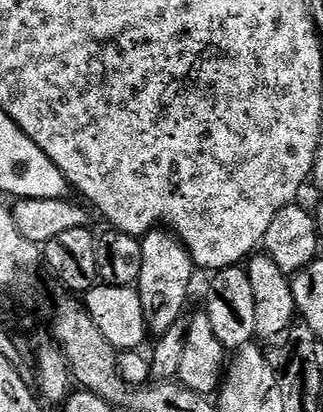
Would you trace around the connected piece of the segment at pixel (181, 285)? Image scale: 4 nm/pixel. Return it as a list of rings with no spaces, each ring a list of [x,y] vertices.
[[[167,229],[148,232],[140,239],[142,245],[142,277],[138,284],[142,313],[153,336],[159,337],[170,325],[181,322],[184,306],[188,303],[188,290],[192,287],[194,264],[179,239]]]

